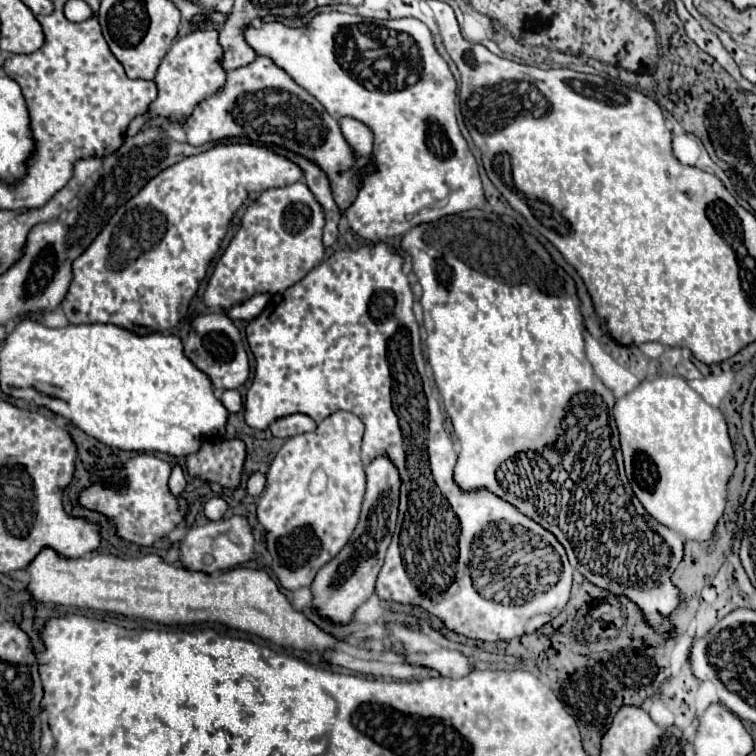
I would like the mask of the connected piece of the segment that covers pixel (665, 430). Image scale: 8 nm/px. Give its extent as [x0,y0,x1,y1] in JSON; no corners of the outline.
[614,377,736,541]

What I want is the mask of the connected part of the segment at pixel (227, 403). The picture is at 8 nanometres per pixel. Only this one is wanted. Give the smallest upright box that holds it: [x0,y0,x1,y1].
[220,391,242,413]

